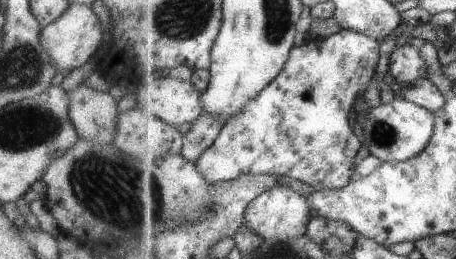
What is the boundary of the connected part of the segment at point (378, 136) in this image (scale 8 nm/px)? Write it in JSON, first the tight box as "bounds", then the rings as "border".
{"bounds":[359,96,436,161],"border":[[[385,96],[380,105],[371,108],[361,120],[362,129],[359,131],[362,140],[368,144],[373,156],[381,161],[409,161],[417,157],[430,144],[434,136],[436,120],[434,112],[428,108],[412,103],[407,99],[392,99]]]}

